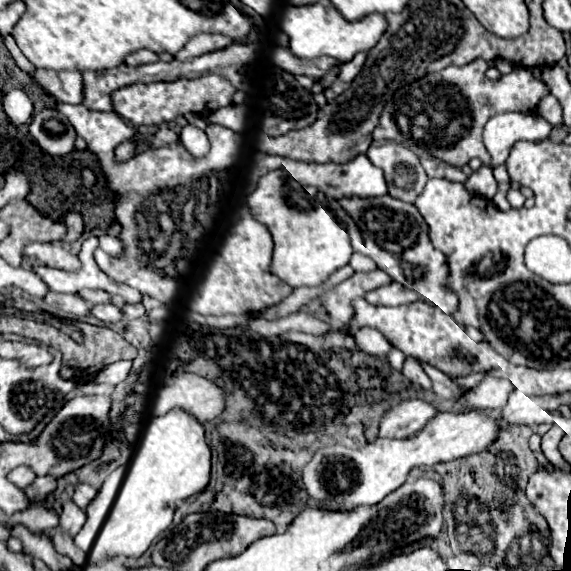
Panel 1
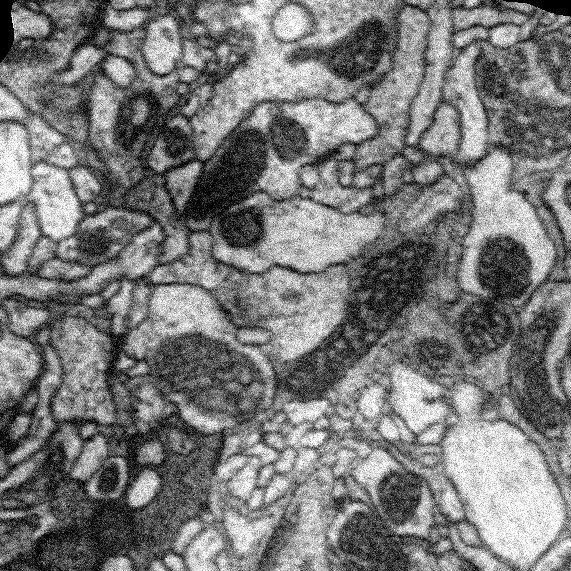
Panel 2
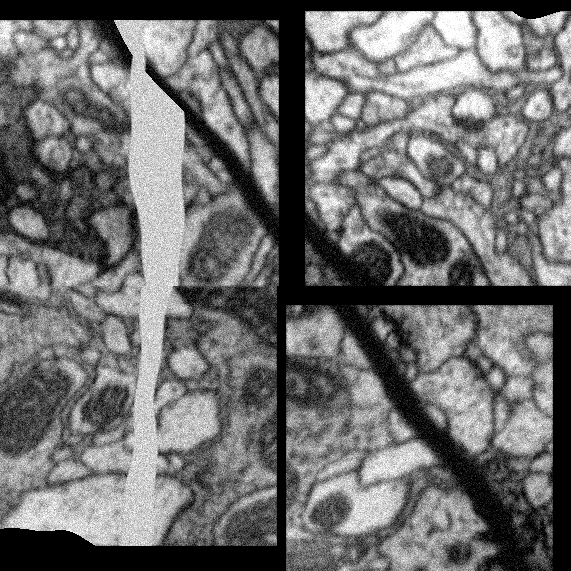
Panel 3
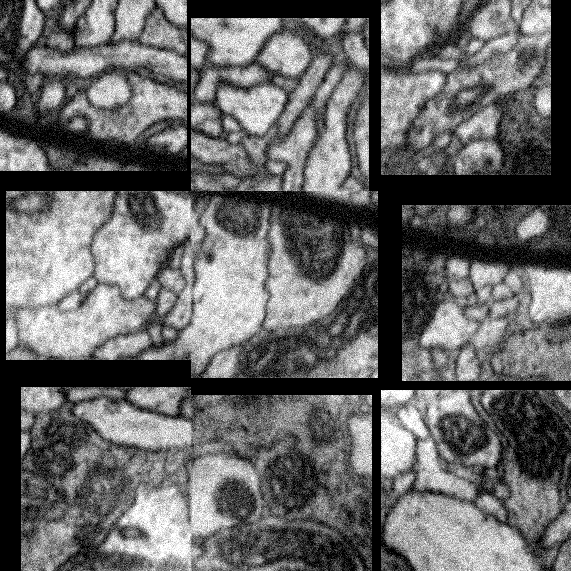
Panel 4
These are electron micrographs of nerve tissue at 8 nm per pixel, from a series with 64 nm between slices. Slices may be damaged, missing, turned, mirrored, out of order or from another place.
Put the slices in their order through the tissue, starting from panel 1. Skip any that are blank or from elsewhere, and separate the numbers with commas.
1, 2, 4, 3

